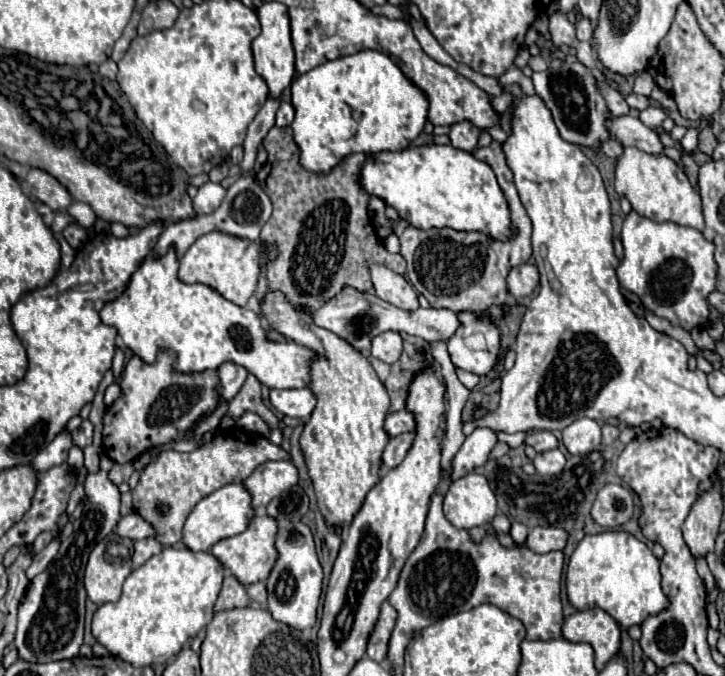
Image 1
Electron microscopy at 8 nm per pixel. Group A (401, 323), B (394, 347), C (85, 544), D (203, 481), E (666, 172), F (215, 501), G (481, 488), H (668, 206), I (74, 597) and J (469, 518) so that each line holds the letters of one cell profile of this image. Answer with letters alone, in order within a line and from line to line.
A
B
C I
D
E H
F
G J

